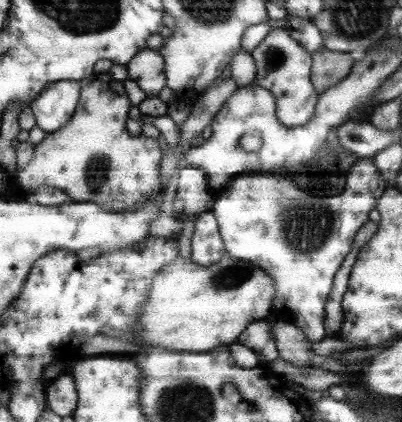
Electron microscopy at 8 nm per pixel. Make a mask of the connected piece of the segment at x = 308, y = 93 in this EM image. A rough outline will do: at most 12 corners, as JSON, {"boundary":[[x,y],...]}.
{"boundary":[[285,28],[251,52],[291,128],[315,116],[314,59]]}

